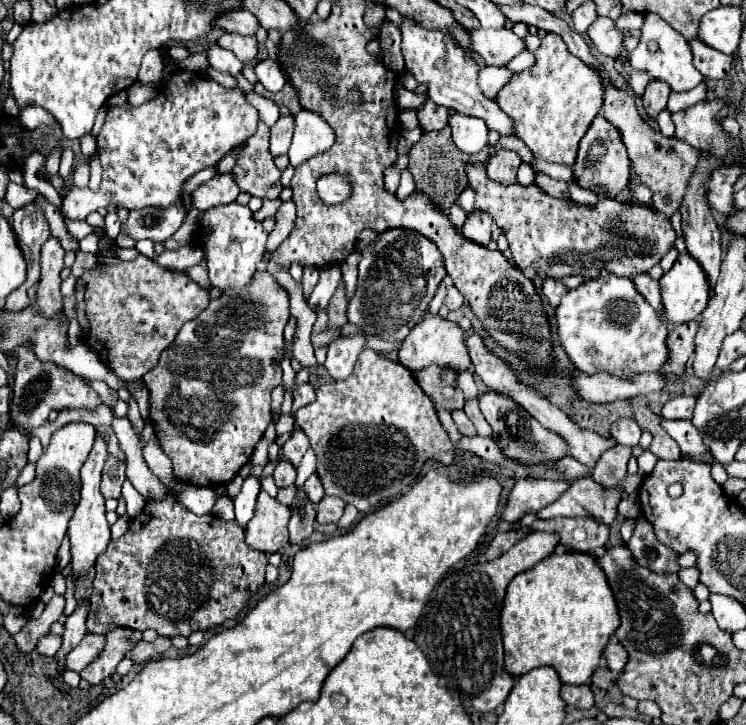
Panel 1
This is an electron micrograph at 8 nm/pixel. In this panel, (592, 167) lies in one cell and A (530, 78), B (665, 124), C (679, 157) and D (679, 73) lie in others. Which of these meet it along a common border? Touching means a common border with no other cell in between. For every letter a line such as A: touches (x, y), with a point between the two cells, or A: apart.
A: touches (583, 136)
B: apart
C: touches (621, 137)
D: apart

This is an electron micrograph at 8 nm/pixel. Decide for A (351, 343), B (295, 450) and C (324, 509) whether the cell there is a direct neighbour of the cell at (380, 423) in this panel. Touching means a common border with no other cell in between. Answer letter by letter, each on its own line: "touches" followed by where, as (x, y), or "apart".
A: touches (353, 368)
B: touches (305, 434)
C: touches (337, 496)

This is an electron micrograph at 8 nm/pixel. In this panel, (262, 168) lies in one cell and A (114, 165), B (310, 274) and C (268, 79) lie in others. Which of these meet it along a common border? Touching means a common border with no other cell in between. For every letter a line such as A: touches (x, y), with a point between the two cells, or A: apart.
A: touches (252, 135)
B: apart
C: apart

